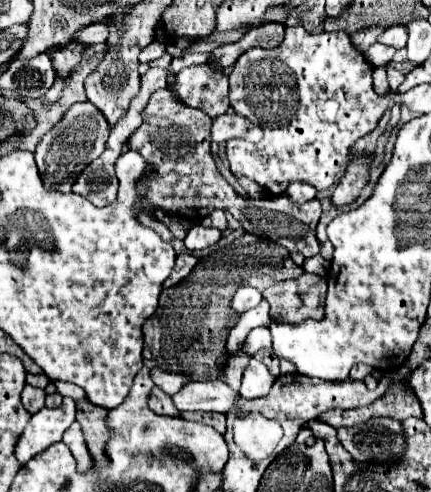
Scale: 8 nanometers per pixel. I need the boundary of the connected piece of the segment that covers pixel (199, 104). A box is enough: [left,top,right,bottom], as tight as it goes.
[173,63,229,117]

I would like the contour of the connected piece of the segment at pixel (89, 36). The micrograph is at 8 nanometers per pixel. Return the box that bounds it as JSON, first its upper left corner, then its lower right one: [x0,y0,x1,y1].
[73,23,109,45]

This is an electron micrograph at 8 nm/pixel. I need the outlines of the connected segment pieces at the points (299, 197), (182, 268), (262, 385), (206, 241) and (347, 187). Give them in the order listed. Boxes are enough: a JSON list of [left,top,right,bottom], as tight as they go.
[[287,181,317,205],[163,253,199,289],[239,359,275,399],[185,225,221,251],[331,155,371,205]]

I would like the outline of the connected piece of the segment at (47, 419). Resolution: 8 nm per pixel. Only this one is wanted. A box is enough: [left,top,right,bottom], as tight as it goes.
[15,397,75,465]

